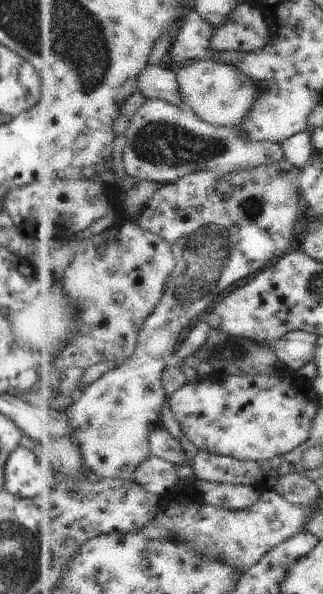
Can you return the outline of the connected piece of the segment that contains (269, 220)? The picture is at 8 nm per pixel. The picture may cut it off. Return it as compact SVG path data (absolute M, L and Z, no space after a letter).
M287 158L254 170L240 170L230 176L220 176L214 170L194 172L155 192L155 196L142 210L136 222L142 228L160 234L173 245L177 254L177 268L169 279L163 302L160 302L156 313L152 314L140 334L136 354L124 367L119 366L112 370L83 391L82 400L66 411L70 414L73 430L76 430L74 438L84 452L86 467L102 479L122 478L136 481L140 466L155 456L151 444L152 432L162 427L162 410L166 400L170 400L164 385L164 374L169 368L170 356L177 352L180 334L188 328L188 324L210 312L210 306L214 304L216 296L240 282L240 278L248 278L250 272L254 274L266 266L271 266L272 260L276 262L284 257L284 252L290 250L292 242L301 237L298 202L299 197L302 200L303 194L300 193L300 176L302 170Z

